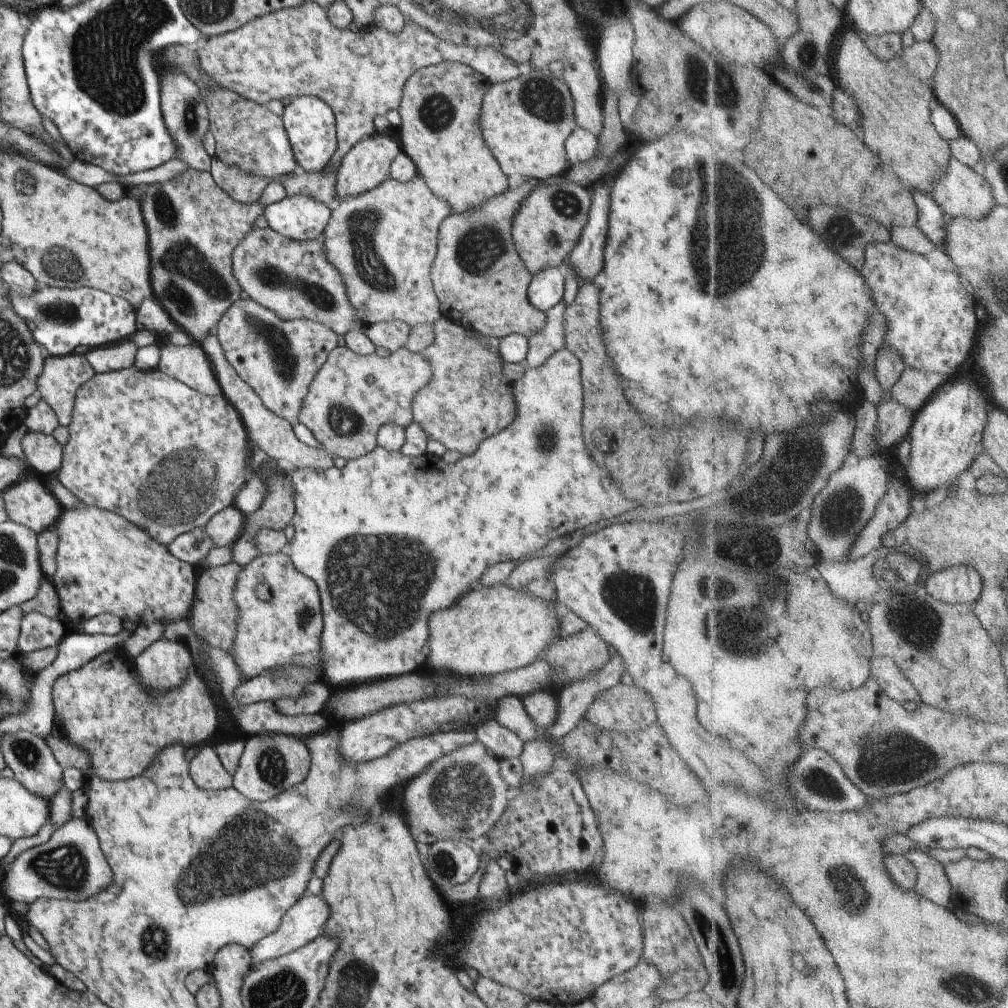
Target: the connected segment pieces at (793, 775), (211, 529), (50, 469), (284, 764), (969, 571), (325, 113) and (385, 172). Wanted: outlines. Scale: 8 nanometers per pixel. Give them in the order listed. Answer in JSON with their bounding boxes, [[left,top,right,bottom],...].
[[786,748,866,812],[204,505,246,547],[22,430,64,477],[233,734,312,802],[929,566,984,604],[282,96,338,172],[334,130,401,202]]

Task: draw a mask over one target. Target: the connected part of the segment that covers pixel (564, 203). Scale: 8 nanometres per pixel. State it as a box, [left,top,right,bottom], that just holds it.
[512,182,591,276]

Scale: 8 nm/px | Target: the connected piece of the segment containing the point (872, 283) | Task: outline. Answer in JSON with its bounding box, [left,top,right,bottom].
[863,240,980,377]

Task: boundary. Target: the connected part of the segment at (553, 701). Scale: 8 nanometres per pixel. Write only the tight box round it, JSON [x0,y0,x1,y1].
[520,690,558,728]

